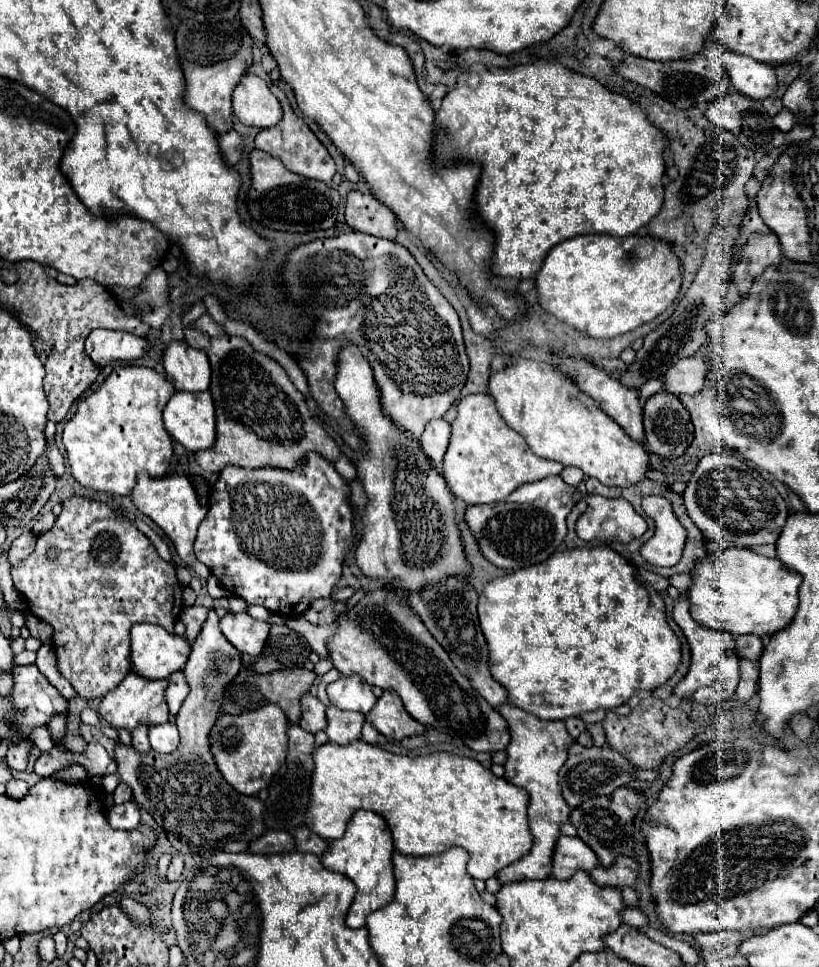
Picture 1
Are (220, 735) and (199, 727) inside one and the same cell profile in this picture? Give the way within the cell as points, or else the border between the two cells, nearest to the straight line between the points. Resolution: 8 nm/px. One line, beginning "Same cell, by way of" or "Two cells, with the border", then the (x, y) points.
Two cells, with the border (221, 713), (217, 722), (211, 727), (208, 740), (211, 755), (214, 757), (219, 773), (222, 773), (223, 779), (233, 789)

